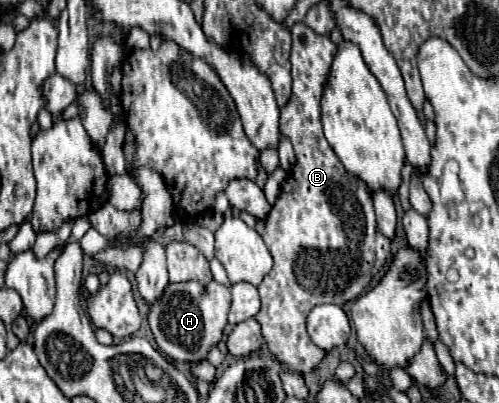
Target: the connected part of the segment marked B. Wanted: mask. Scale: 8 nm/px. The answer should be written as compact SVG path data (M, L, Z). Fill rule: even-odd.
M298 22L290 28L292 32L292 96L286 106L280 110L280 134L290 138L296 154L296 162L292 166L292 174L286 180L278 204L272 206L266 218L264 242L270 248L274 258L272 270L264 276L258 286L260 292L260 312L256 314L256 322L262 328L262 336L270 348L270 352L286 364L290 370L300 374L310 374L318 368L318 364L326 358L326 350L318 348L306 332L306 318L310 310L318 304L346 304L364 292L370 278L380 272L388 254L390 240L376 230L376 216L372 206L372 194L364 180L346 172L334 150L328 146L322 134L320 122L320 106L318 98L322 98L322 82L326 82L326 66L330 66L330 58L334 58L334 42L328 36L320 36L310 30L304 22Z

